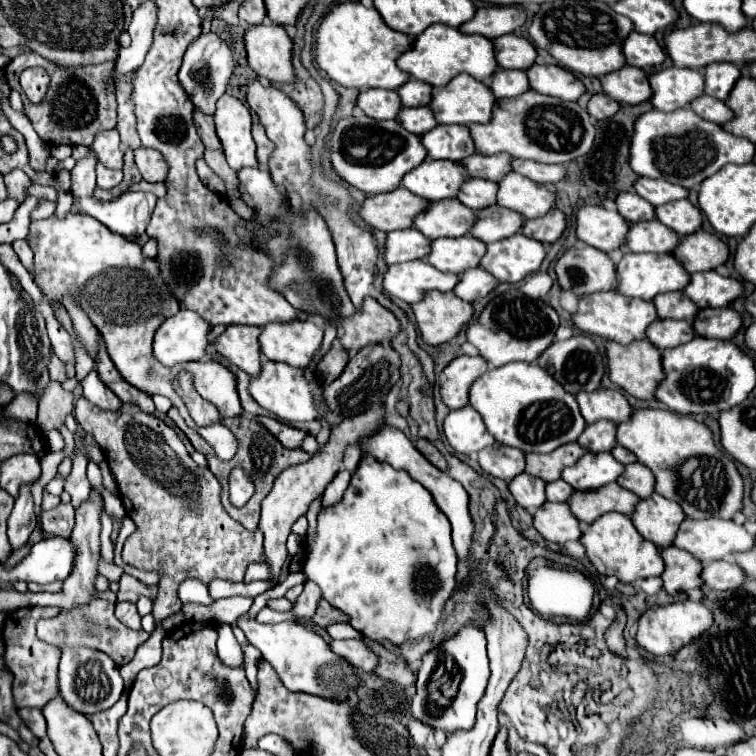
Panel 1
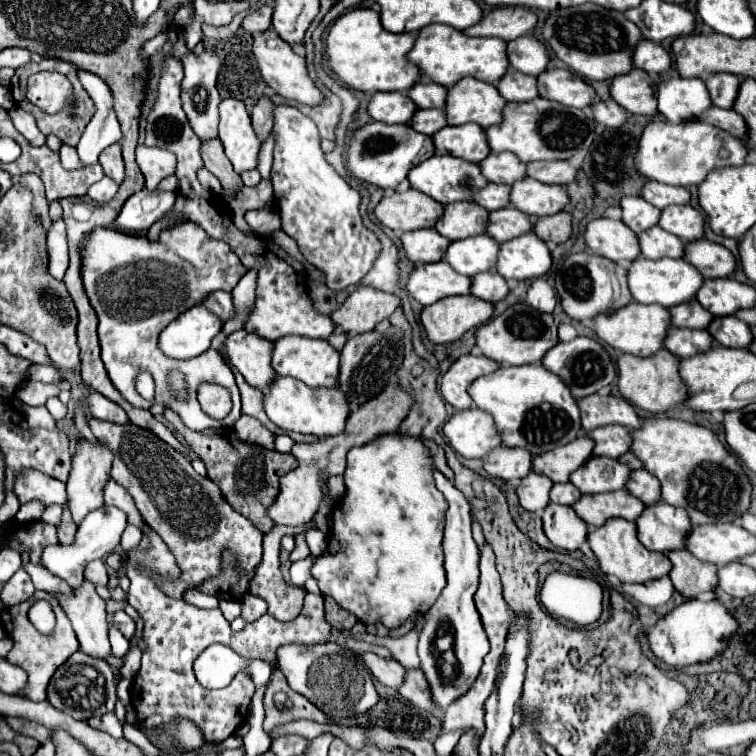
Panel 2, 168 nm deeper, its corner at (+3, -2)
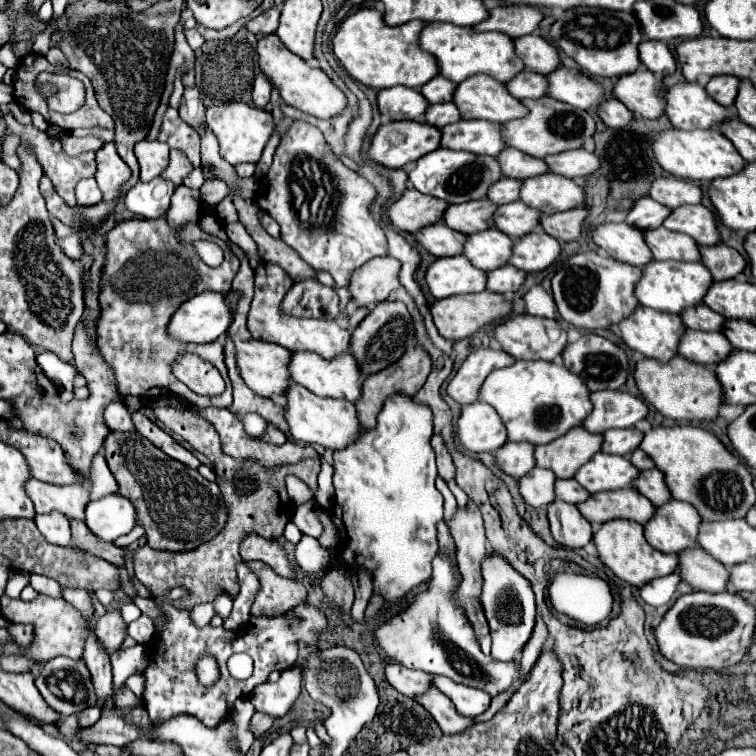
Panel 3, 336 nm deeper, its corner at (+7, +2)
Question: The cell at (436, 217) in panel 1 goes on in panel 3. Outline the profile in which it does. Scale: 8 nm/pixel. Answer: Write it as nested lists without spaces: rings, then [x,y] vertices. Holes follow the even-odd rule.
[[[472,200],[464,204],[452,204],[444,212],[444,222],[448,228],[456,232],[474,234],[474,232],[492,228],[494,210],[496,206],[490,200]]]

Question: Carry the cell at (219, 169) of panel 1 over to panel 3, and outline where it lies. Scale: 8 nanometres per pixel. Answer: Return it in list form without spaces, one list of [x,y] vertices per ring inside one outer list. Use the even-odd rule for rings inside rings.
[[[232,222],[232,224],[226,224],[226,234],[230,238],[230,242],[234,242],[236,246],[240,246],[248,258],[250,258],[250,266],[256,268],[260,264],[260,258],[258,258],[258,250],[256,250],[256,244],[252,240],[252,236],[246,232],[246,228],[240,224],[240,222]]]

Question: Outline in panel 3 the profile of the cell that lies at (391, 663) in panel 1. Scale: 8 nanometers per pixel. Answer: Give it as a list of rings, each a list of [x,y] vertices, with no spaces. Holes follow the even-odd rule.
[[[432,686],[432,690],[428,690],[428,694],[420,694],[420,698],[414,698],[414,700],[418,704],[422,704],[434,716],[434,720],[438,722],[438,726],[444,734],[458,734],[474,724],[472,718],[460,716],[456,712],[452,700],[434,686]]]

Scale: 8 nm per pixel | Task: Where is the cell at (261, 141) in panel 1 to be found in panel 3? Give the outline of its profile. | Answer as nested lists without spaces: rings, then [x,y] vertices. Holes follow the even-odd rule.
[[[258,74],[256,82],[254,82],[254,90],[252,90],[254,106],[264,108],[270,102],[270,92],[272,92],[272,84],[268,82],[268,78],[264,74]]]

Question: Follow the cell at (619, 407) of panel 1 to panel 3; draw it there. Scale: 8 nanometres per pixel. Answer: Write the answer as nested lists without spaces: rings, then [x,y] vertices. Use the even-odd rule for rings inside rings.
[[[600,390],[590,394],[592,412],[582,422],[588,432],[606,432],[610,428],[632,428],[648,412],[646,404],[622,390]]]

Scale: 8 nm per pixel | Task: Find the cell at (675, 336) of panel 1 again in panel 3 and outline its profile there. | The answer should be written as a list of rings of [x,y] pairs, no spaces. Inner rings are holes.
[[[686,330],[678,344],[680,356],[704,366],[712,366],[720,362],[728,352],[732,352],[732,346],[722,332]]]

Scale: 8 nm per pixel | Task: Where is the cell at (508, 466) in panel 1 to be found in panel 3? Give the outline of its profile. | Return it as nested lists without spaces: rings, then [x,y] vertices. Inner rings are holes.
[[[506,442],[494,452],[494,464],[514,478],[522,478],[534,468],[534,446],[530,442]]]

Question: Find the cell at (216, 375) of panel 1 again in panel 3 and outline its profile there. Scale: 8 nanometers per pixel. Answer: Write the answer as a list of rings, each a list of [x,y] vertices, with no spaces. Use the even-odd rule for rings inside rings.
[[[156,218],[156,220],[124,220],[118,222],[108,234],[106,234],[106,262],[102,268],[102,278],[100,278],[100,318],[98,318],[98,350],[102,354],[102,358],[106,360],[106,364],[114,370],[114,378],[116,378],[116,386],[118,392],[122,396],[138,396],[138,398],[170,398],[170,396],[178,396],[182,400],[186,400],[190,406],[202,410],[208,406],[216,406],[216,408],[230,408],[232,406],[232,384],[226,372],[226,364],[224,364],[224,352],[222,352],[222,344],[220,342],[210,342],[210,346],[204,344],[196,344],[196,348],[188,348],[186,344],[174,344],[168,334],[166,334],[166,324],[170,320],[170,316],[178,310],[178,306],[182,302],[186,302],[188,298],[204,292],[204,290],[212,290],[212,292],[228,292],[232,288],[232,280],[236,276],[240,268],[240,260],[238,256],[226,246],[226,242],[208,236],[200,230],[198,224],[188,224],[182,230],[182,244],[176,240],[174,230],[166,224],[164,218]],[[194,240],[214,240],[222,250],[224,250],[224,262],[218,268],[210,268],[206,266],[200,256],[194,252],[192,242]],[[180,352],[192,352],[198,354],[200,358],[204,358],[206,362],[212,362],[218,372],[222,374],[222,378],[226,380],[226,390],[222,396],[218,398],[202,398],[198,394],[194,394],[184,382],[180,382],[174,374],[172,374],[172,364],[176,362],[176,358],[180,356]]]

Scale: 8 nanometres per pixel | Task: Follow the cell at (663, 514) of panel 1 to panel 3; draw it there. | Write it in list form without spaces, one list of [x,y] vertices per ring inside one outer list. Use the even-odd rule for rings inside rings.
[[[670,500],[666,506],[658,506],[654,516],[644,524],[644,536],[652,548],[666,554],[678,554],[696,546],[700,522],[702,518],[692,504]]]

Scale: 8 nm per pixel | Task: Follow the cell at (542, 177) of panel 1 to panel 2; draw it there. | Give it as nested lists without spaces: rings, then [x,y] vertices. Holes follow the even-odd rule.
[[[530,162],[528,164],[528,176],[532,176],[538,182],[544,184],[560,184],[566,186],[576,180],[578,168],[574,168],[570,162]]]

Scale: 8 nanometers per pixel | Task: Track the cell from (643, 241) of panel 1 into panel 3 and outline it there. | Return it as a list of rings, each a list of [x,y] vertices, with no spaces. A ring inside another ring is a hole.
[[[666,228],[644,230],[644,238],[648,248],[652,250],[654,260],[684,260],[684,262],[698,262],[700,252],[698,244],[680,232],[670,232]]]

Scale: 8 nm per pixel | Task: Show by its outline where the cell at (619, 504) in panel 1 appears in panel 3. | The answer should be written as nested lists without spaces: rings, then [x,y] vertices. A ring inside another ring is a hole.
[[[634,488],[596,492],[590,494],[586,502],[580,502],[576,506],[590,524],[604,524],[614,518],[626,518],[646,524],[654,514],[654,504]]]

